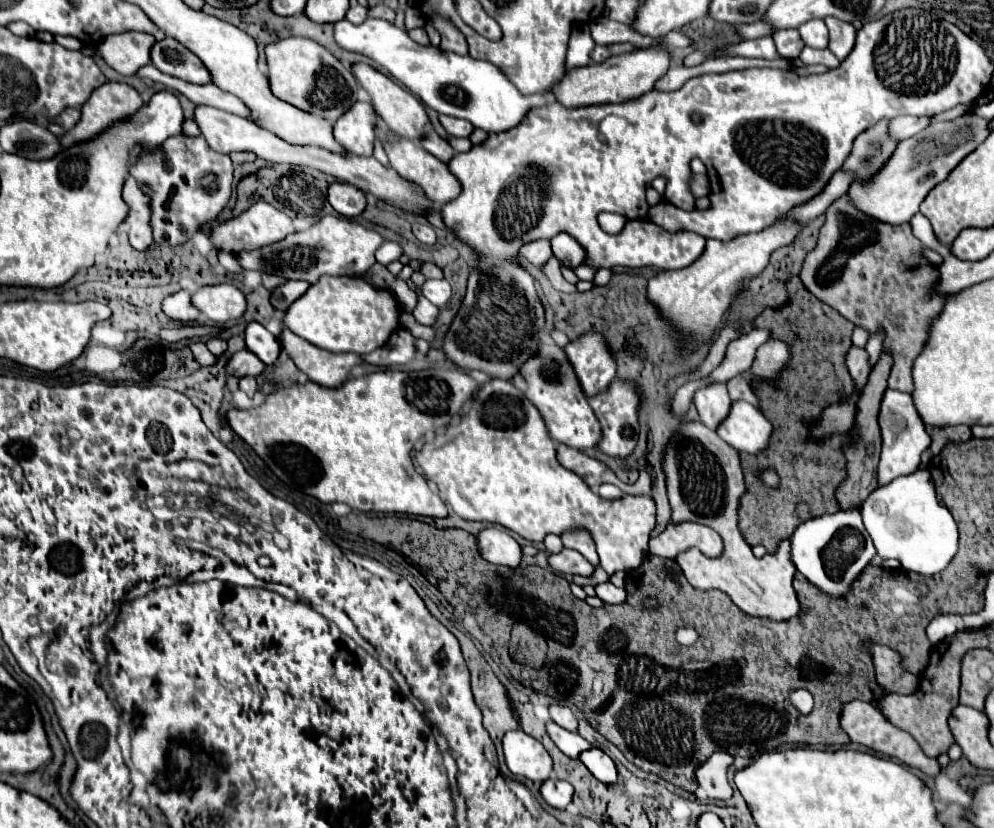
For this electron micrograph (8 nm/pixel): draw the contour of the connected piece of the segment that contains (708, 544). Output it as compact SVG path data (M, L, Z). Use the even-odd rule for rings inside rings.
M669 523L659 537L651 537L649 553L675 559L681 551L691 547L701 549L707 557L717 557L723 551L723 541L711 527L699 523Z

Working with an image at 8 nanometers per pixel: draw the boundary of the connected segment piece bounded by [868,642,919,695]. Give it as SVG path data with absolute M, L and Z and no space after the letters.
M868 643L869 654L873 656L877 683L885 693L915 693L919 689L919 677L905 673L899 667L899 655L889 647L875 647Z

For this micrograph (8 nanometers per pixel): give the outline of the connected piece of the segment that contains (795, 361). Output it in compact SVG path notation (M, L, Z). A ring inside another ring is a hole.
M799 277L789 279L785 289L789 295L787 305L783 309L765 309L753 321L755 329L767 329L771 339L781 339L791 351L787 367L779 373L777 381L753 383L753 393L759 399L763 415L773 425L773 435L769 439L769 447L765 447L761 455L739 455L747 485L739 503L739 529L761 533L761 545L765 549L777 549L779 541L791 537L803 521L837 511L835 489L845 479L841 447L851 439L851 433L847 433L813 441L809 435L811 425L805 423L815 421L823 407L853 395L853 381L845 367L853 323L823 301L815 299L803 287ZM759 465L775 465L775 471L781 477L779 487L765 487L757 479Z

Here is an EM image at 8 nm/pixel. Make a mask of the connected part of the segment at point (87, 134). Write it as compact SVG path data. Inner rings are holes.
M103 83L81 107L79 123L59 137L61 145L69 147L77 141L91 139L93 135L107 129L113 121L133 115L143 105L139 93L127 83Z

